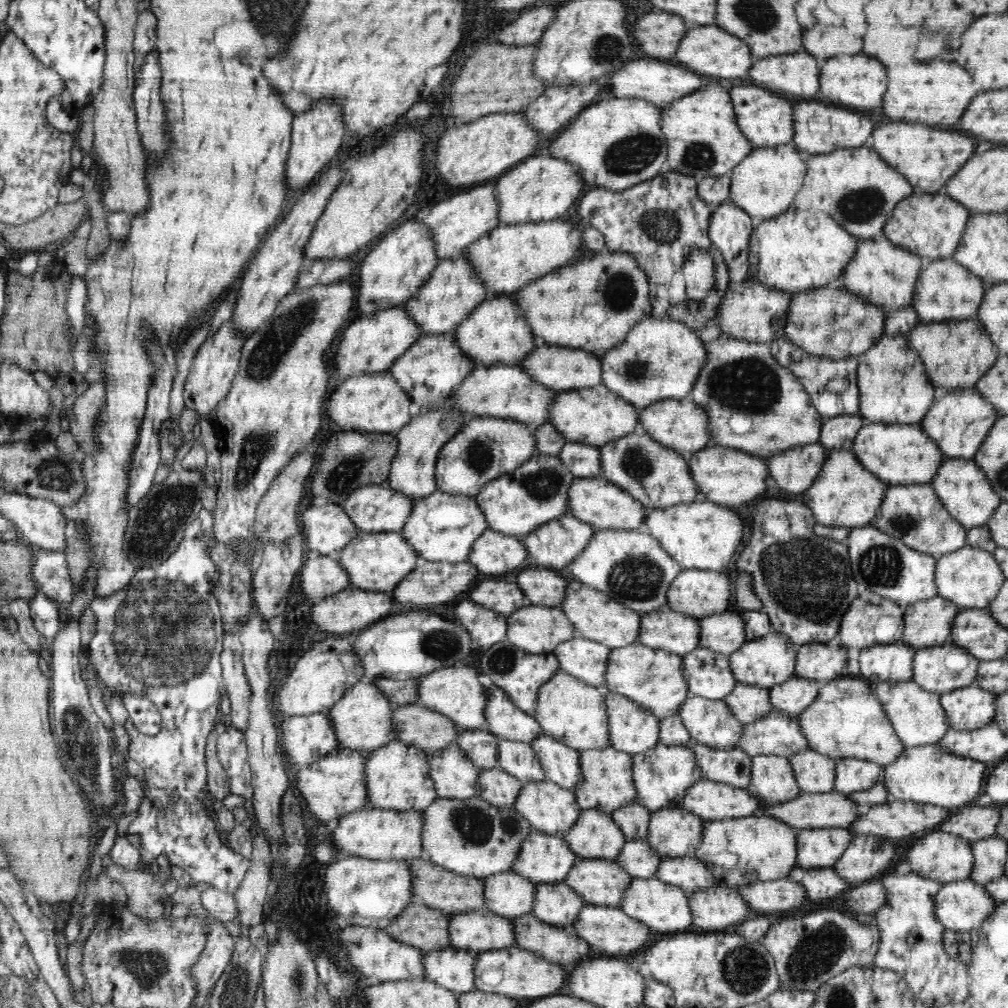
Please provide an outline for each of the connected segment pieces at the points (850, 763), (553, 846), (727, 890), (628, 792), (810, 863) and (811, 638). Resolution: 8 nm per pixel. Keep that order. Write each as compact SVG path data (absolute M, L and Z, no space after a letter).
M850 757L835 759L835 791L849 796L873 788L882 776L882 766Z
M532 830L528 838L522 842L520 854L518 854L511 870L536 885L538 883L556 884L564 882L568 871L577 861L577 856L570 851L570 847L562 836L548 836L545 833Z
M717 883L715 886L687 895L690 915L694 918L691 927L696 930L731 931L748 916L750 907L739 895L736 887Z
M608 746L603 749L579 751L579 755L582 781L573 792L581 810L595 809L612 814L621 807L636 803L638 789L634 787L632 754Z
M798 829L797 866L805 869L832 867L852 840L853 834L848 829Z
M798 498L764 499L753 510L752 535L738 554L736 568L752 577L753 591L762 603L761 610L769 616L771 632L786 635L796 646L834 643L842 615L862 589L854 579L846 543L818 536L813 529L817 523L813 512Z

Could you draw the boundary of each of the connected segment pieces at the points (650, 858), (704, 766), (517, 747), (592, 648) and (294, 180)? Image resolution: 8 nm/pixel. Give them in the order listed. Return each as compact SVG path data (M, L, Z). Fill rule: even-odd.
M648 840L626 841L622 852L614 861L634 879L647 879L655 872L664 858L652 849Z
M692 739L685 744L685 747L693 752L703 778L740 789L750 789L751 756L742 752L739 747L710 748Z
M500 739L497 742L497 764L524 783L546 780L542 765L528 743Z
M576 635L558 644L553 653L564 672L605 691L605 670L610 651L606 645Z
M321 100L293 118L291 145L285 166L285 185L288 192L307 188L318 178L318 174L322 174L328 164L336 158L344 140L344 132L342 111L340 105L334 105L334 100Z

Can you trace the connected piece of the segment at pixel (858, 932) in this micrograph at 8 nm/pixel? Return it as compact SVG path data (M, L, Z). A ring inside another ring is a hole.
M826 910L826 912L808 914L804 918L788 918L788 920L773 922L760 942L774 957L782 989L817 991L821 984L842 971L847 971L850 967L874 967L874 955L879 947L879 934L878 926L860 924L855 916L850 916L848 912L840 914L840 912Z

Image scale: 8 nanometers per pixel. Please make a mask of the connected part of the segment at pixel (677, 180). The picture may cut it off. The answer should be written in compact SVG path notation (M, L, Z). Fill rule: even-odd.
M665 170L658 173L653 179L636 184L625 191L611 191L604 187L595 187L591 191L585 192L582 198L580 198L577 212L582 224L598 228L603 233L606 248L609 252L631 252L633 254L637 265L643 270L643 273L649 280L652 317L656 316L656 319L666 319L666 316L670 315L669 319L684 323L686 327L696 332L700 332L717 318L720 301L724 298L725 290L730 284L729 271L724 262L719 261L713 264L716 266L713 276L714 282L706 298L698 301L686 298L686 300L680 301L680 304L677 306L671 307L668 295L670 280L682 268L682 264L688 258L688 254L692 254L694 250L705 250L708 254L718 257L718 250L710 242L707 235L713 211L698 196L697 180L694 177Z

